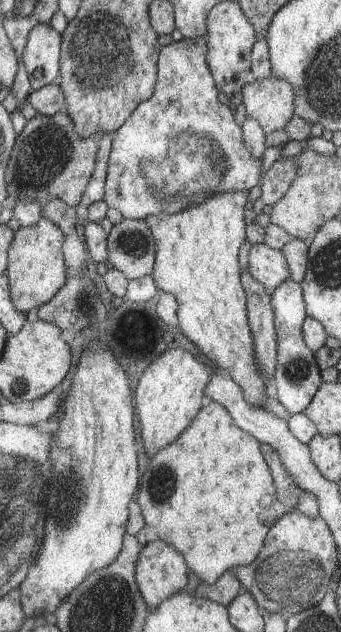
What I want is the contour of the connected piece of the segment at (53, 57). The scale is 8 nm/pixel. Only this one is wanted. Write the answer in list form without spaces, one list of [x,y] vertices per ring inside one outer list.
[[[48,22],[30,30],[23,52],[30,90],[46,87],[61,72],[62,35]]]

